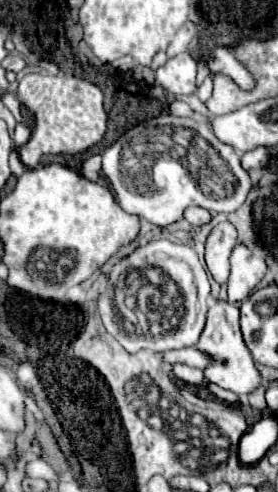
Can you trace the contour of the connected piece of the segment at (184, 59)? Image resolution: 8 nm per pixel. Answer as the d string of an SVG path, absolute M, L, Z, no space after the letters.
M181 53L155 71L155 83L169 93L191 95L195 93L195 75L197 61L189 53Z

